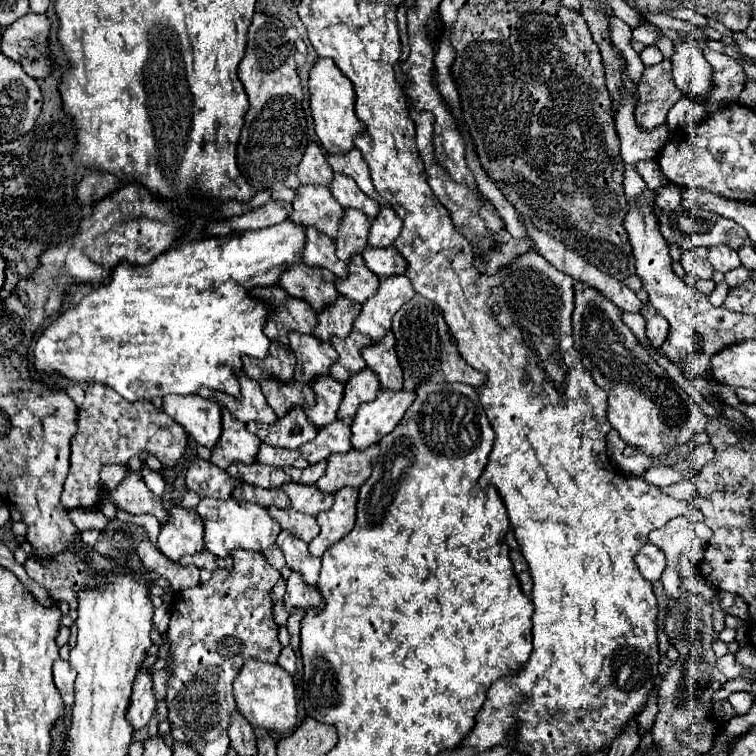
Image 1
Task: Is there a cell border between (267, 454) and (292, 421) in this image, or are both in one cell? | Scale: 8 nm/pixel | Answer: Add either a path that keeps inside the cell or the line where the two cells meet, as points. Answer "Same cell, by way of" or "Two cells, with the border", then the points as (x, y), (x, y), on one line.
Two cells, with the border (262, 443), (270, 444), (271, 446), (276, 446), (279, 448), (286, 448), (289, 450), (299, 449)

